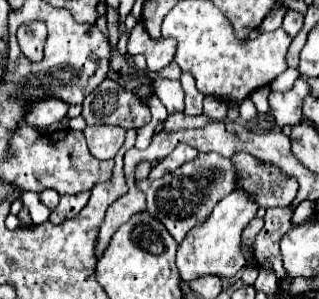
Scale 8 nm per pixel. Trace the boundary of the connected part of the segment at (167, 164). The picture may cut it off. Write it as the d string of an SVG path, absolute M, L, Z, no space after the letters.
M178 144L178 146L172 150L172 154L168 154L164 160L160 160L160 162L152 168L152 172L150 172L148 178L150 178L150 180L162 178L164 174L168 174L168 172L180 168L182 164L194 160L196 154L198 154L198 150L194 150L192 146L188 146L188 144Z

